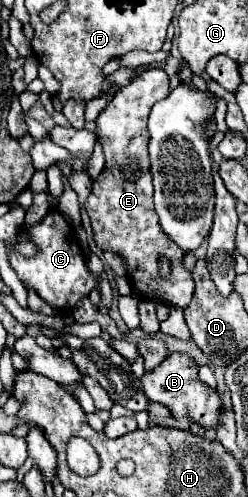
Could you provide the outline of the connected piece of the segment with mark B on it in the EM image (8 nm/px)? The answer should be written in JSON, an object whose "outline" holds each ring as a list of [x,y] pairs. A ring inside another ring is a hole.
{"outline":[[[181,352],[169,354],[153,372],[145,372],[141,382],[143,382],[143,394],[149,400],[155,400],[155,402],[169,406],[171,414],[175,418],[189,416],[189,418],[197,420],[199,424],[203,424],[205,428],[217,428],[219,426],[219,418],[221,418],[221,410],[223,410],[221,396],[217,390],[209,388],[207,384],[203,384],[199,380],[197,364],[187,354],[181,354]]]}

